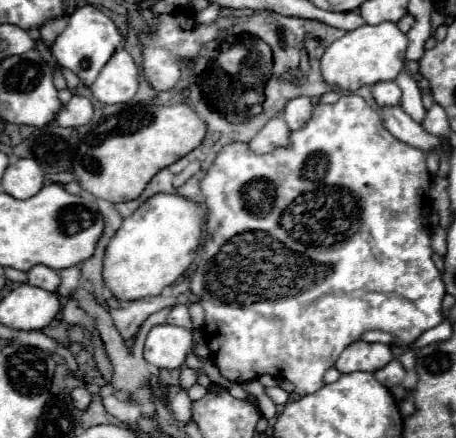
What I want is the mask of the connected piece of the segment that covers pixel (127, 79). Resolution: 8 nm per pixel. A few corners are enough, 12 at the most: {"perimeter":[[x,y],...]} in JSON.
{"perimeter":[[119,49],[101,69],[91,93],[103,105],[137,93],[135,61]]}

